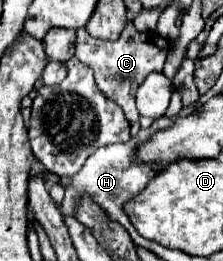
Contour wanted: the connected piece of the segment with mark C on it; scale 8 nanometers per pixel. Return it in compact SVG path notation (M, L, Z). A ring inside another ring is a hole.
M130 21L126 25L126 29L122 31L118 41L104 41L104 39L94 39L86 29L76 31L76 49L74 55L88 67L94 69L94 79L96 85L102 93L106 93L108 99L114 99L114 103L118 103L124 109L124 115L130 123L138 121L138 109L134 103L136 97L136 89L138 85L146 79L146 75L154 73L154 71L162 71L166 55L170 49L170 41L160 37L158 33L154 35L154 31L138 31Z

